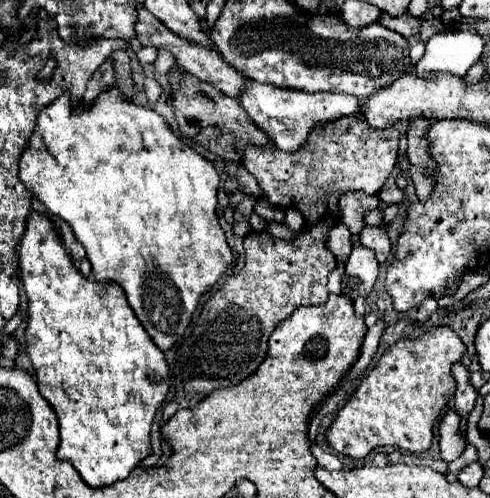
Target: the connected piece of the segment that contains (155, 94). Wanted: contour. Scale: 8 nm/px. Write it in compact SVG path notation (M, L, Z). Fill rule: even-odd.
M146 79L144 83L144 93L146 93L146 99L148 99L148 105L154 105L158 99L160 99L160 93L162 93L162 87L156 79Z

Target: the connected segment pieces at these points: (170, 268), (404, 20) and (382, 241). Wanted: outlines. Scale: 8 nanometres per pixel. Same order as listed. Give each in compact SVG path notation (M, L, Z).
M116 83L112 87L108 87L108 89L104 89L102 93L98 93L98 97L92 103L88 103L88 105L84 105L84 103L72 105L70 93L62 93L56 101L46 105L40 111L36 127L34 127L34 133L30 135L30 141L28 141L22 157L20 157L18 177L30 189L30 193L40 199L40 203L48 209L50 215L56 215L56 217L64 219L72 227L76 239L86 249L88 261L92 263L94 279L96 281L112 279L118 285L122 285L122 289L126 291L128 303L134 309L136 317L140 319L142 327L148 331L148 335L154 339L154 343L162 351L170 349L184 335L184 331L186 331L186 327L188 327L188 323L192 319L192 313L198 307L198 301L200 301L202 293L208 291L220 279L220 275L226 271L226 267L234 261L234 255L232 255L232 251L230 251L230 247L226 243L226 235L224 235L224 231L222 231L222 227L218 223L218 217L216 217L216 193L218 193L218 183L220 183L218 171L214 169L214 165L206 157L202 157L196 149L186 145L184 139L176 137L172 127L164 121L162 115L158 115L150 107L140 107L140 105L132 103L120 91L120 87Z
M382 13L378 23L396 31L396 33L400 33L400 35L404 35L406 39L414 37L418 33L418 27L420 27L420 21L416 17L412 17L410 13L404 13L400 17L388 17L388 13Z
M364 227L360 233L360 243L372 251L376 251L376 257L380 263L386 263L392 255L392 243L384 229L380 227Z

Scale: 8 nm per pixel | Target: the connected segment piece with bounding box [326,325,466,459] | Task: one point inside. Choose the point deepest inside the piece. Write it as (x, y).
(399, 399)

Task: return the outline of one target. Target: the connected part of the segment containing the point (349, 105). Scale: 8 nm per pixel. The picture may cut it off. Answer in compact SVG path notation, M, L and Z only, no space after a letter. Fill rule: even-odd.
M244 81L244 89L238 97L242 109L248 113L250 121L256 123L280 151L296 151L306 143L310 129L324 121L334 121L344 115L358 113L358 99L352 95L338 95L338 93L304 93L294 89L284 89L268 83L258 81Z

